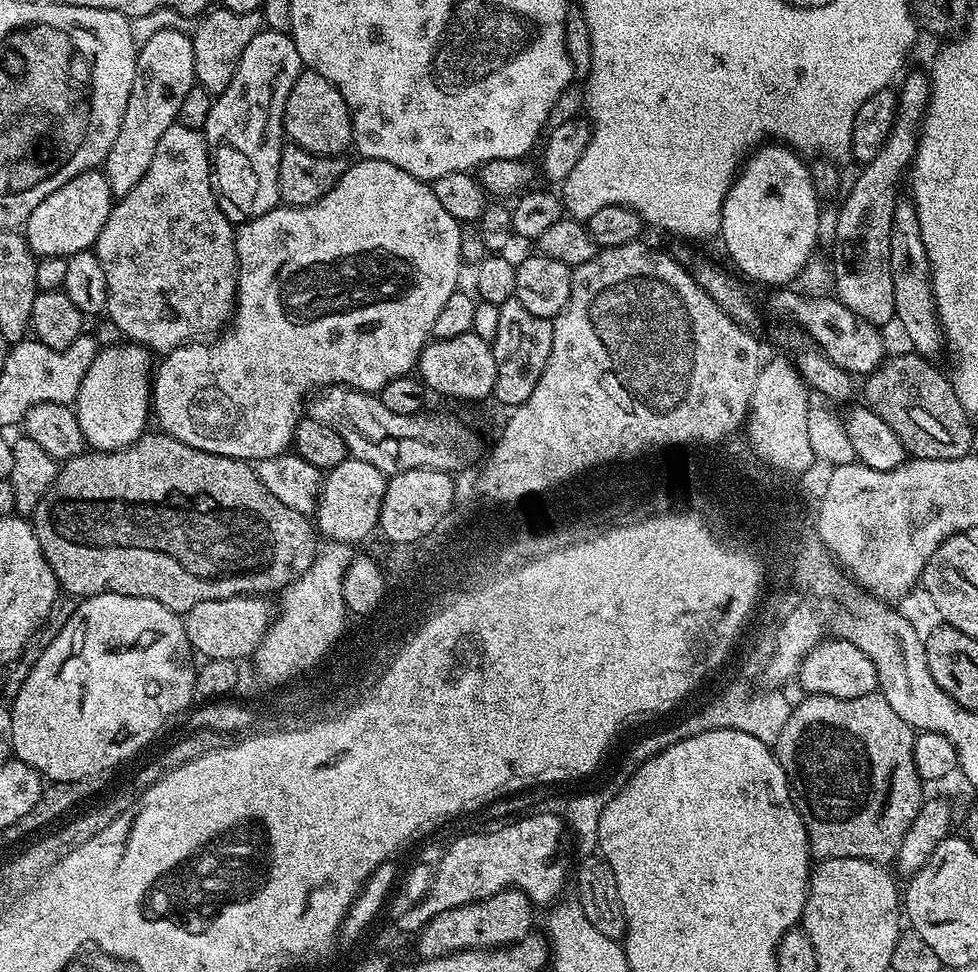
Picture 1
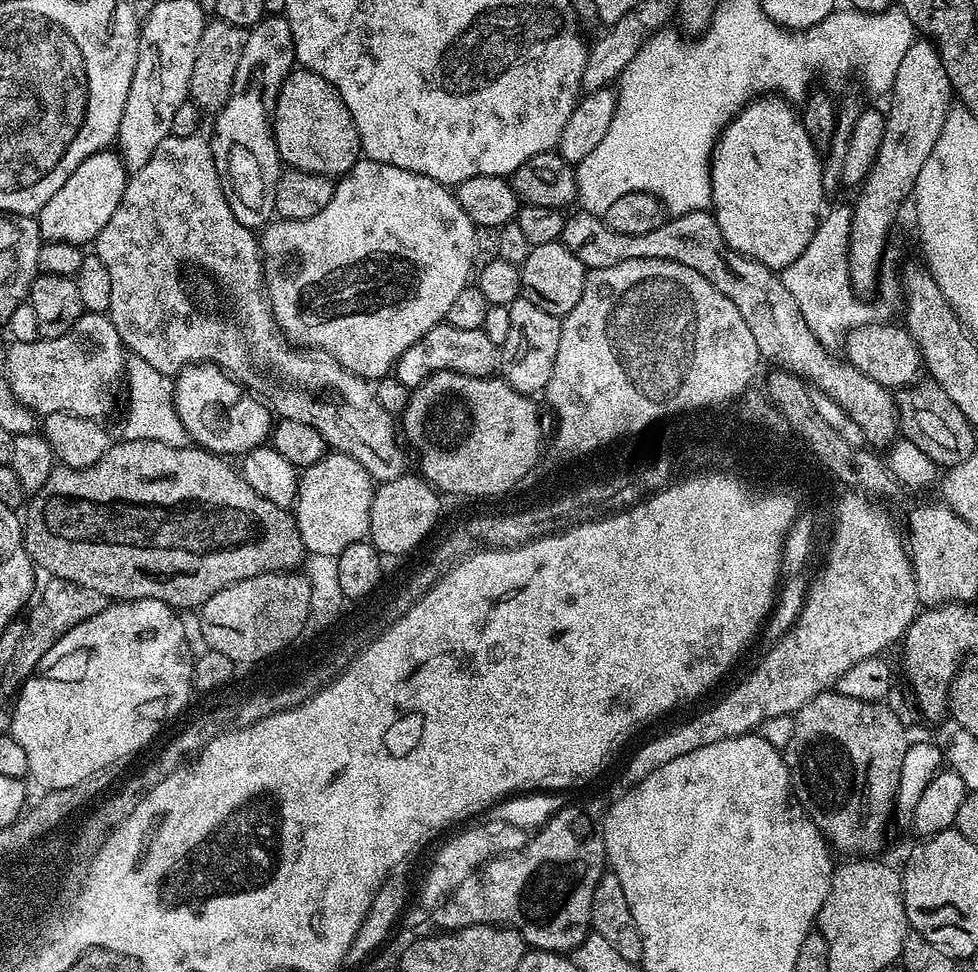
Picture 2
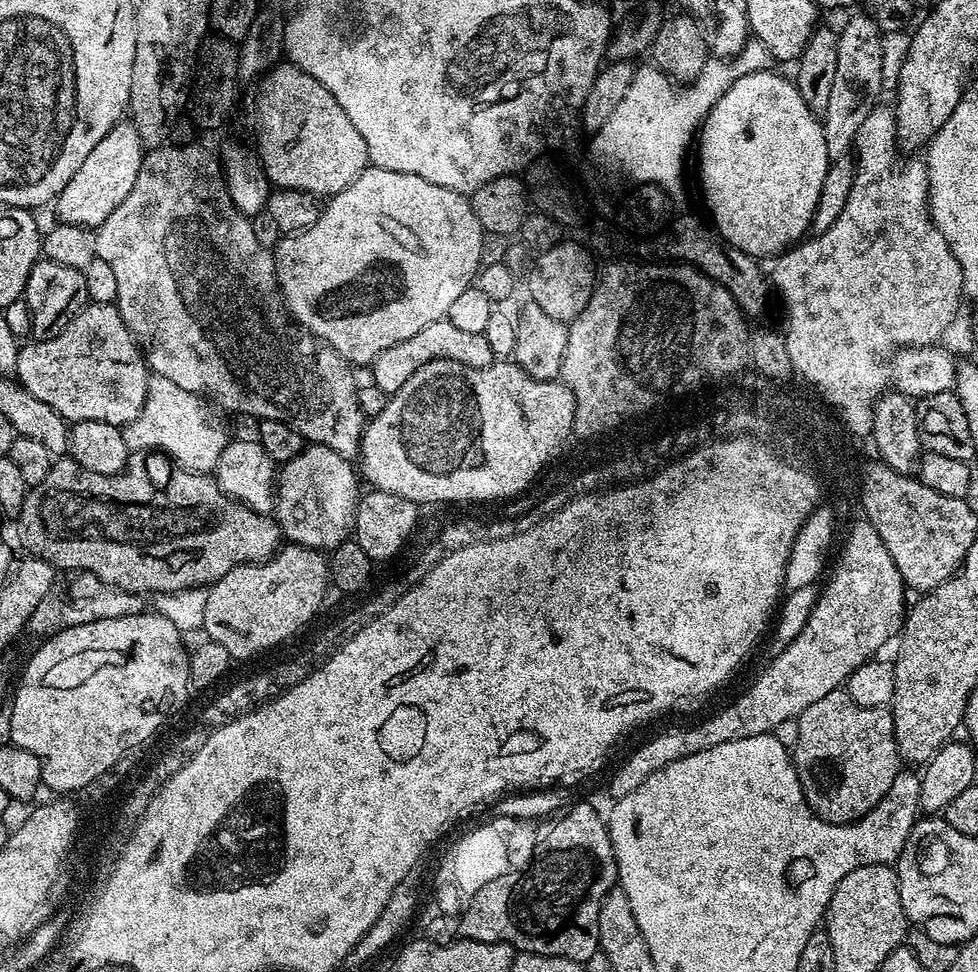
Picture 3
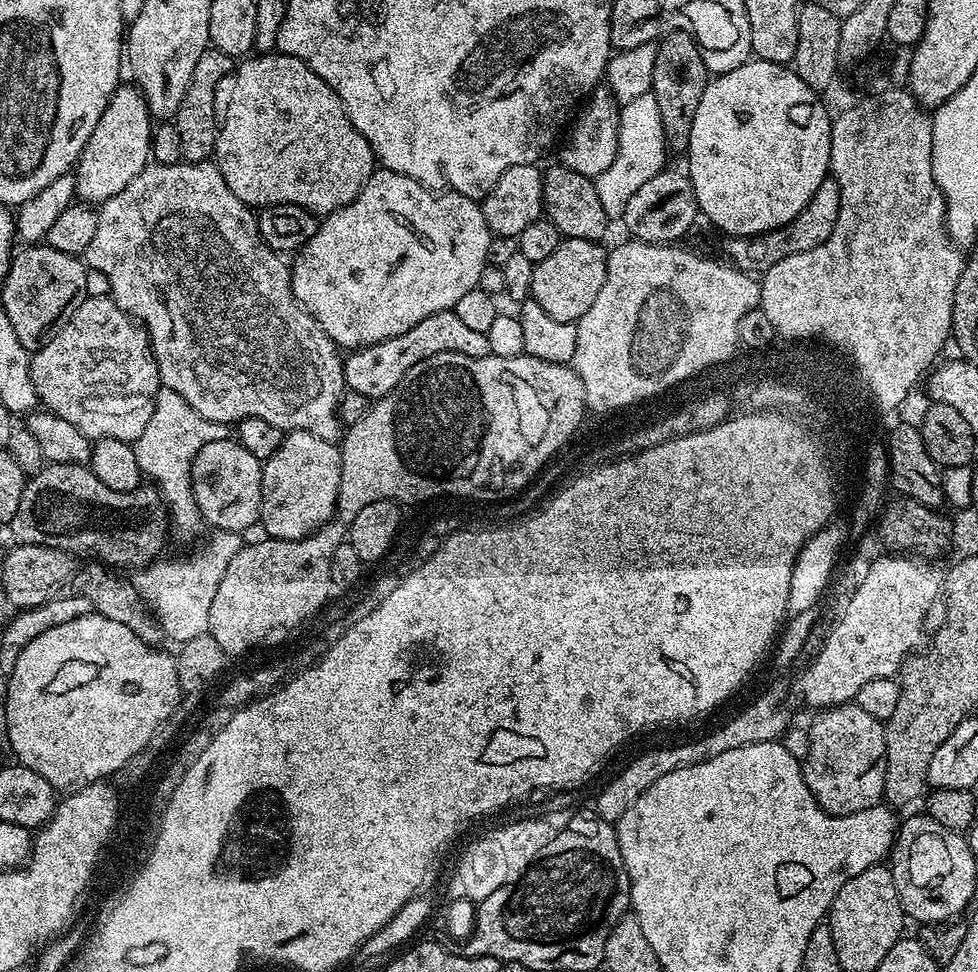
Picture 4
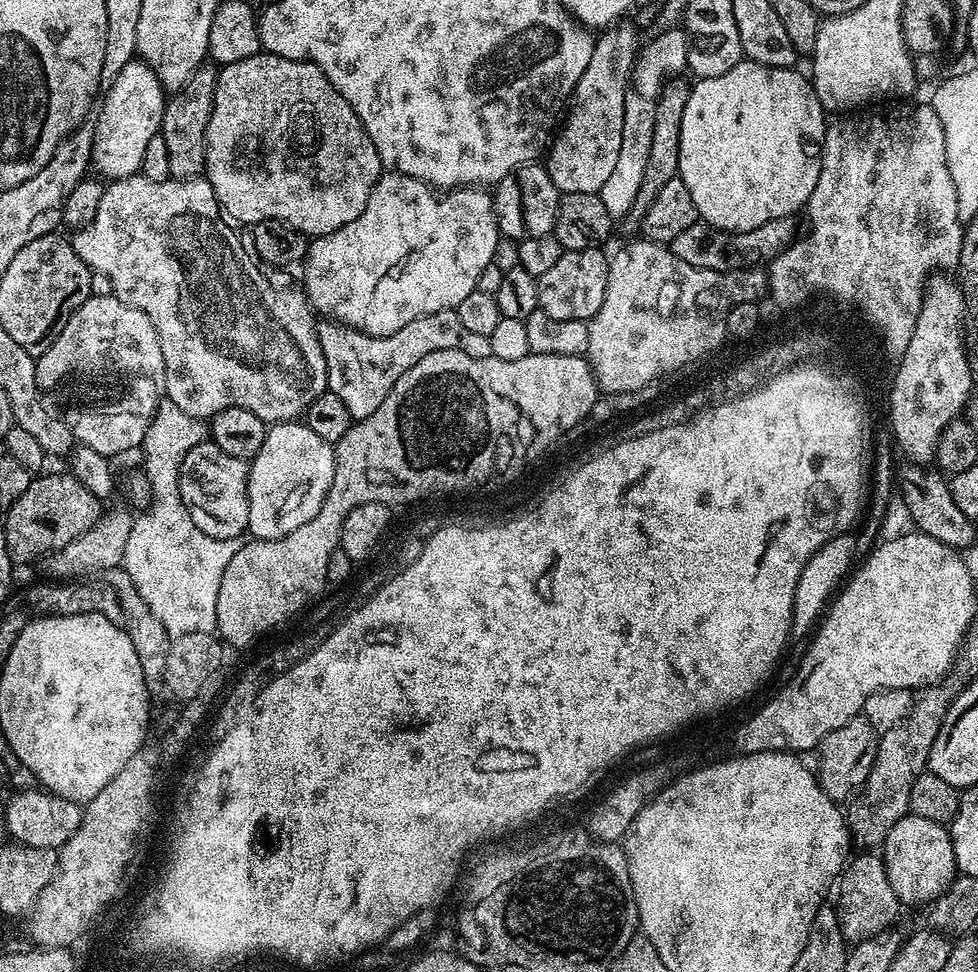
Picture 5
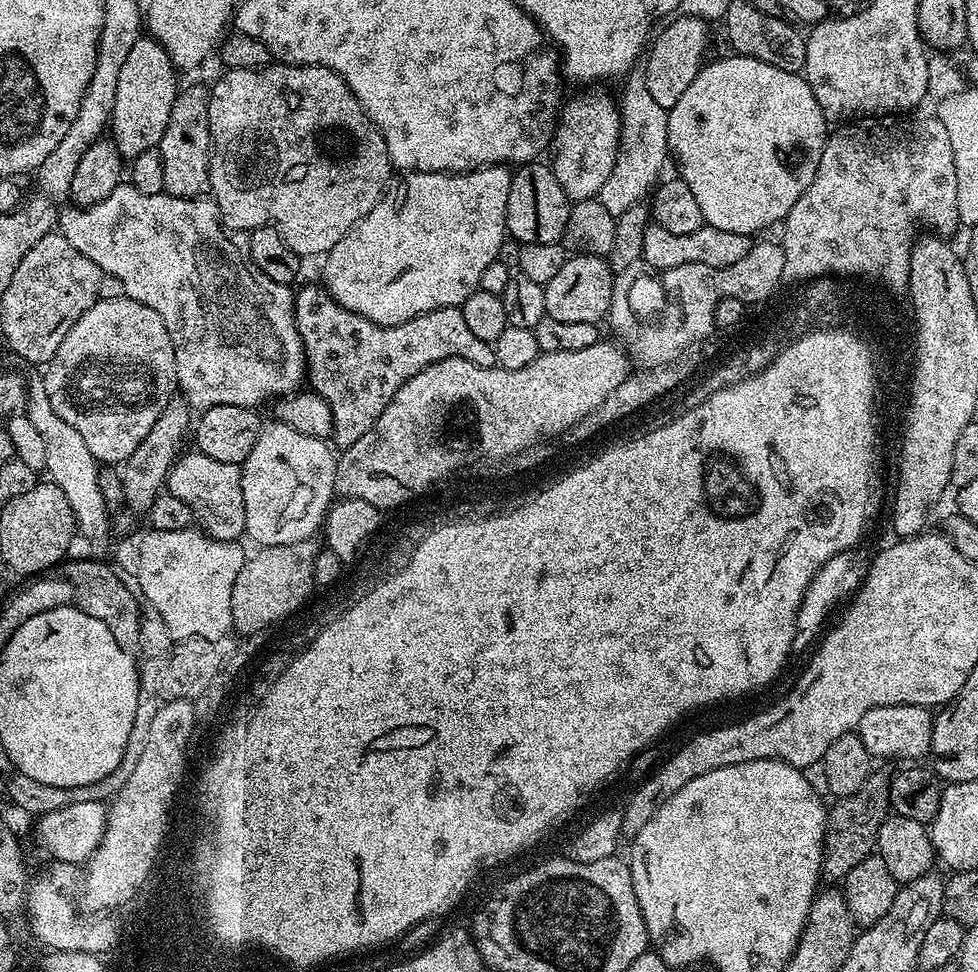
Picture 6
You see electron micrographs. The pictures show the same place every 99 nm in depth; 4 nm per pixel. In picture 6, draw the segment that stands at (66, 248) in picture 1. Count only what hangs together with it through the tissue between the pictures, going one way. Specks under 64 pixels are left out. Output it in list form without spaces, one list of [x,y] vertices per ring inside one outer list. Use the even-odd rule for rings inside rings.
[[[141,38],[134,42],[134,50],[126,54],[126,63],[122,65],[122,74],[118,74],[118,94],[114,94],[114,110],[110,117],[110,136],[115,140],[121,157],[133,158],[148,148],[159,145],[162,134],[166,130],[166,122],[170,122],[170,106],[174,106],[174,98],[178,91],[176,84],[177,69],[172,66],[172,59],[157,40]]]

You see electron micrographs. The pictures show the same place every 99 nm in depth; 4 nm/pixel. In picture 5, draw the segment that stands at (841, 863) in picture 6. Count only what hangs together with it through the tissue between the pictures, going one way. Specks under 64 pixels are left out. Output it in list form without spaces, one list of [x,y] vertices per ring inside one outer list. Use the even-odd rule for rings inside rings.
[[[928,692],[912,708],[912,713],[907,713],[906,719],[895,728],[883,729],[876,746],[876,761],[868,775],[868,783],[864,785],[862,794],[857,795],[851,801],[852,809],[847,809],[846,822],[850,827],[854,840],[861,844],[861,849],[872,850],[875,846],[883,845],[886,834],[890,829],[910,812],[910,794],[914,790],[916,779],[928,767],[928,759],[932,753],[934,742],[942,735],[946,719],[944,715],[948,712],[948,696],[944,692]]]

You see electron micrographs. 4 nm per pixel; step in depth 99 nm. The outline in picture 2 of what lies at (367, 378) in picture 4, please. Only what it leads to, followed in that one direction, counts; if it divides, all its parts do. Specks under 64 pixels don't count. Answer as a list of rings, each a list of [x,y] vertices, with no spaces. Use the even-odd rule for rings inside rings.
[[[441,322],[435,324],[426,334],[422,334],[422,338],[418,342],[414,342],[414,346],[410,346],[410,350],[406,350],[399,356],[396,360],[394,375],[402,382],[402,386],[411,390],[417,388],[433,372],[457,372],[467,376],[490,376],[497,371],[497,368],[498,346],[494,342],[490,342],[490,338],[486,338],[483,328],[458,330],[458,326],[450,326],[446,322]]]

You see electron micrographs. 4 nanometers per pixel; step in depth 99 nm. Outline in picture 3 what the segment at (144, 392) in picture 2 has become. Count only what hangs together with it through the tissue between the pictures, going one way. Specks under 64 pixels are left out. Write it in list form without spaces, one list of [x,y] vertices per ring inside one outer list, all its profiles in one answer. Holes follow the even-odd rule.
[[[155,374],[149,375],[146,386],[146,398],[140,413],[131,417],[127,421],[128,425],[123,425],[124,441],[132,452],[142,452],[151,454],[152,451],[165,452],[168,456],[173,456],[177,460],[179,467],[184,470],[208,470],[215,465],[217,458],[222,454],[222,450],[229,444],[229,437],[224,437],[214,425],[208,424],[200,410],[197,393],[182,390],[178,382],[170,382],[170,378],[162,378]]]

